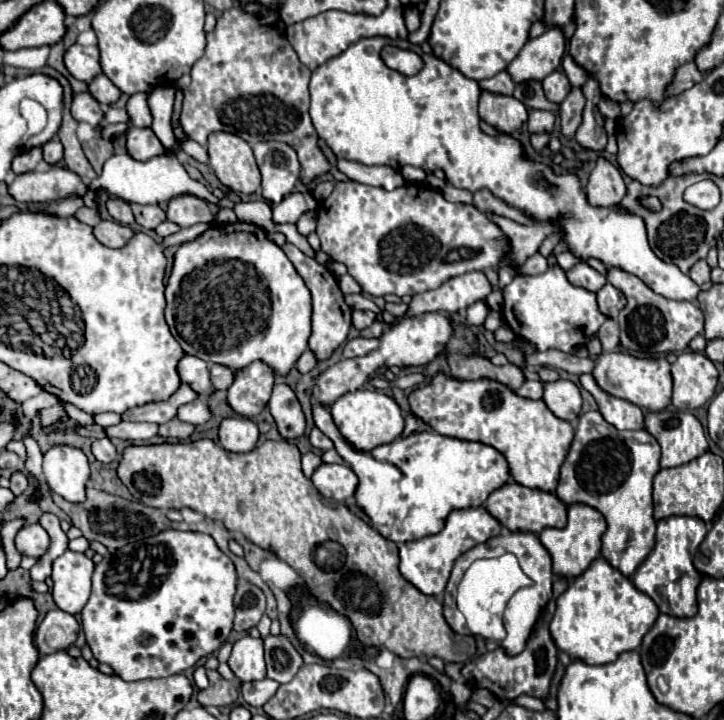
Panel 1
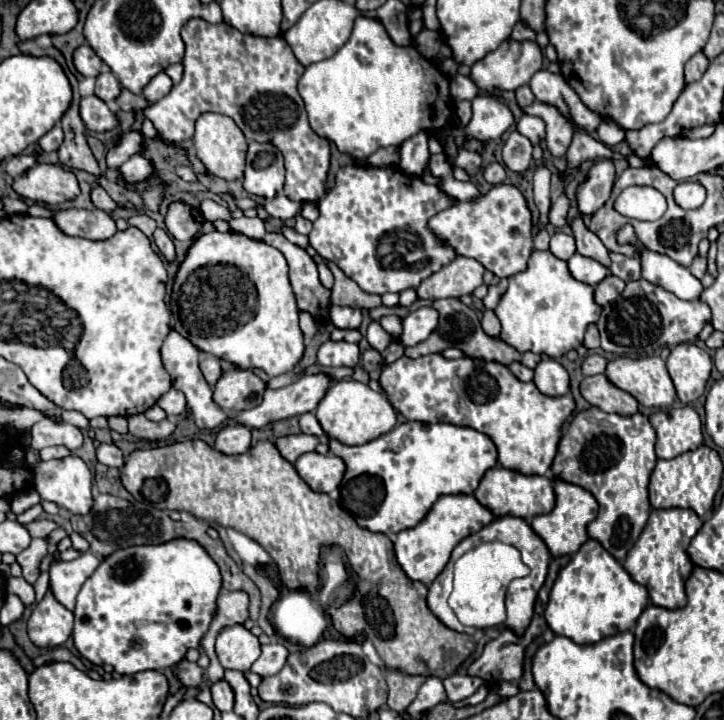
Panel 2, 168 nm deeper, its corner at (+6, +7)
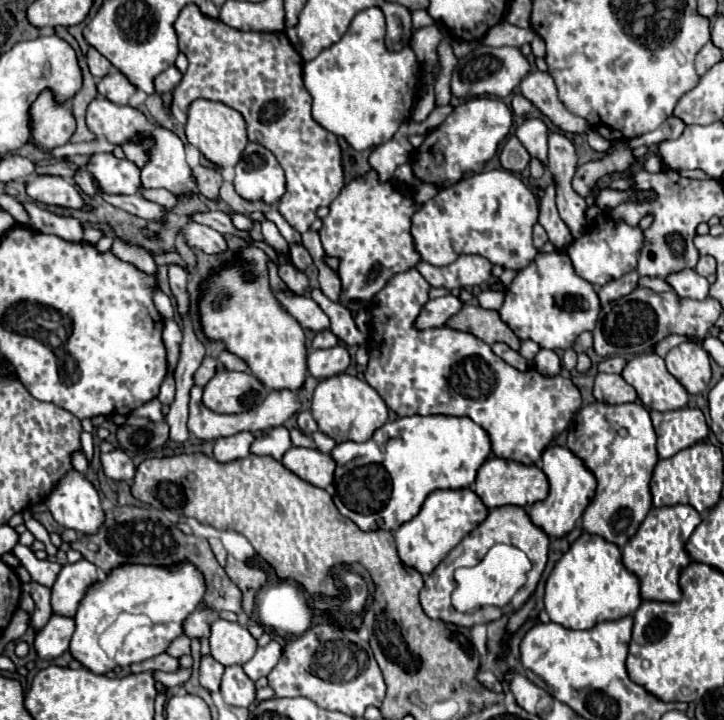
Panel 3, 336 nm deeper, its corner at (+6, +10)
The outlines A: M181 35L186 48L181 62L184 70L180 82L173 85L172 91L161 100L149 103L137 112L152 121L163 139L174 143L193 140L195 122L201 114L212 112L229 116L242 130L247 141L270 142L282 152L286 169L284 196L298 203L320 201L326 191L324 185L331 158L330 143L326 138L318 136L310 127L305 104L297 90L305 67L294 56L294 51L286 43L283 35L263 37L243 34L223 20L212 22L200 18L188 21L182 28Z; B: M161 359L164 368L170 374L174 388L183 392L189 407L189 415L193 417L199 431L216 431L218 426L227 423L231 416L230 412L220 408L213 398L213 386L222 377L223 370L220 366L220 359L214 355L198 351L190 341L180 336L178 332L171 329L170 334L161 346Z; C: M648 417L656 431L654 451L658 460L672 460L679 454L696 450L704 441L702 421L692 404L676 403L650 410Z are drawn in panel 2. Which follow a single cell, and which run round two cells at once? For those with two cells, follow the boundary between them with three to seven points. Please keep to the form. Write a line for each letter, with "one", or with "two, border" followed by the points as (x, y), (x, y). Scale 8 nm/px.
A: one
B: two, border (201, 352), (198, 357), (199, 368), (203, 377), (212, 386)
C: one

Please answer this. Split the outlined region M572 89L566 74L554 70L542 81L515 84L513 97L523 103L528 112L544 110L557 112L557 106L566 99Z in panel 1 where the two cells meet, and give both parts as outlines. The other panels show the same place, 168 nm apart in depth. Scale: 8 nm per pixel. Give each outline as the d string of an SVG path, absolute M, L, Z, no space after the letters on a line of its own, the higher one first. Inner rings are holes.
M554 70L541 82L546 99L557 105L566 99L572 89L566 74L558 70Z
M541 81L515 84L513 97L518 99L520 103L523 103L528 112L532 112L532 110L557 112L558 105L546 99Z

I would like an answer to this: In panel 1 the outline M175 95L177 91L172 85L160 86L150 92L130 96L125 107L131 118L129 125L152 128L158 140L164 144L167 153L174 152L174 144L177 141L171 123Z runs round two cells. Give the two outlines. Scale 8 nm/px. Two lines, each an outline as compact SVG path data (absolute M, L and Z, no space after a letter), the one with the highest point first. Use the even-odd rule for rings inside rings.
M172 85L160 86L149 92L147 103L152 115L152 131L164 144L166 152L174 152L177 141L172 128L173 111L175 108L176 88Z
M149 92L136 93L129 97L125 109L131 118L130 126L151 128L153 120L147 103L148 94Z

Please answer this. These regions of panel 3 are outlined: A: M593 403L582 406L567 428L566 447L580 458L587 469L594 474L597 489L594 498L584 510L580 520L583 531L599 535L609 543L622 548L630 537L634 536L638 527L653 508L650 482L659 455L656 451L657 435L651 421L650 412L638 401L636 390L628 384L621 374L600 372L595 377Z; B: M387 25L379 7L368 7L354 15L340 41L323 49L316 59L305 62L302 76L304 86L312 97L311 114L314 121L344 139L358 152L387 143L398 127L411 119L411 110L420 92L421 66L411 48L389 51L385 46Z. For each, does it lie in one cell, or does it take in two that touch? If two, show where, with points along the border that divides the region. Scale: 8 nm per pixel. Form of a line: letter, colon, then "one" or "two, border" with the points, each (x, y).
A: two, border (596, 401), (600, 400), (609, 404), (637, 401)
B: one

